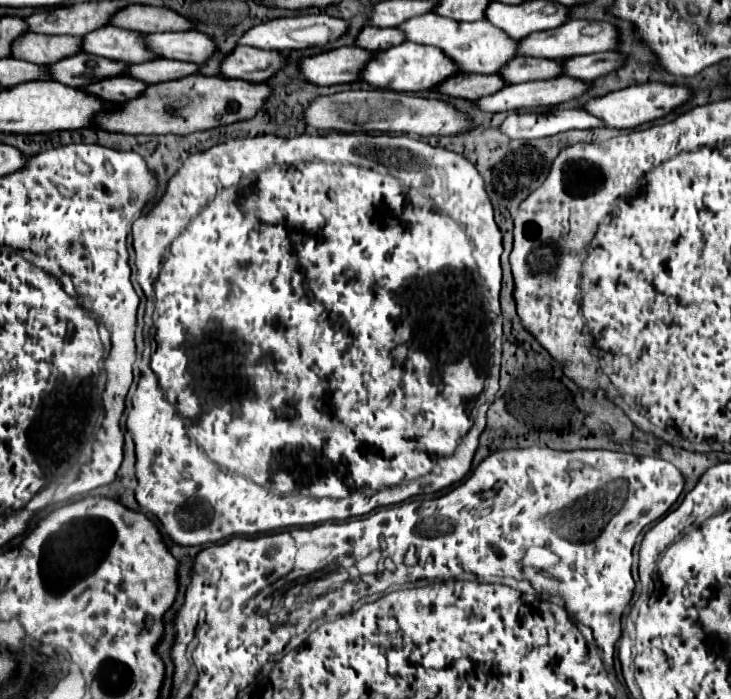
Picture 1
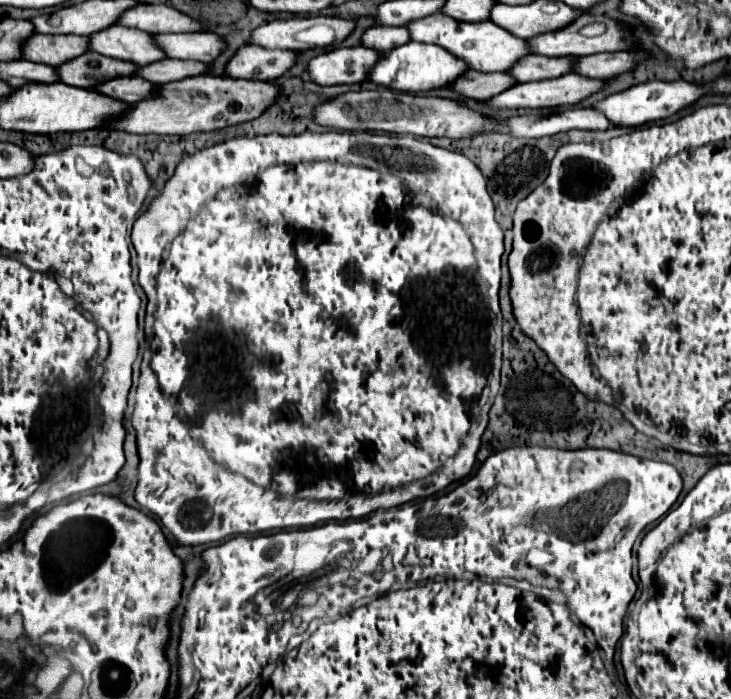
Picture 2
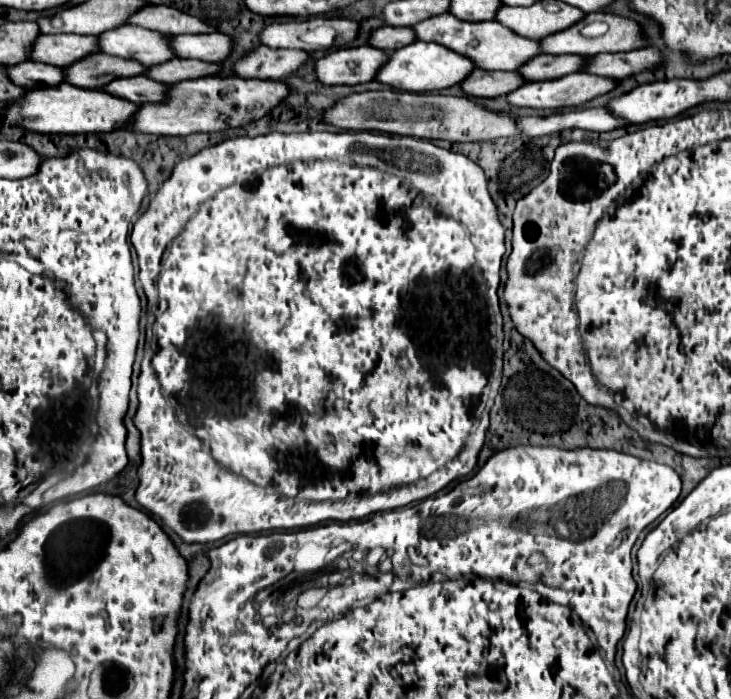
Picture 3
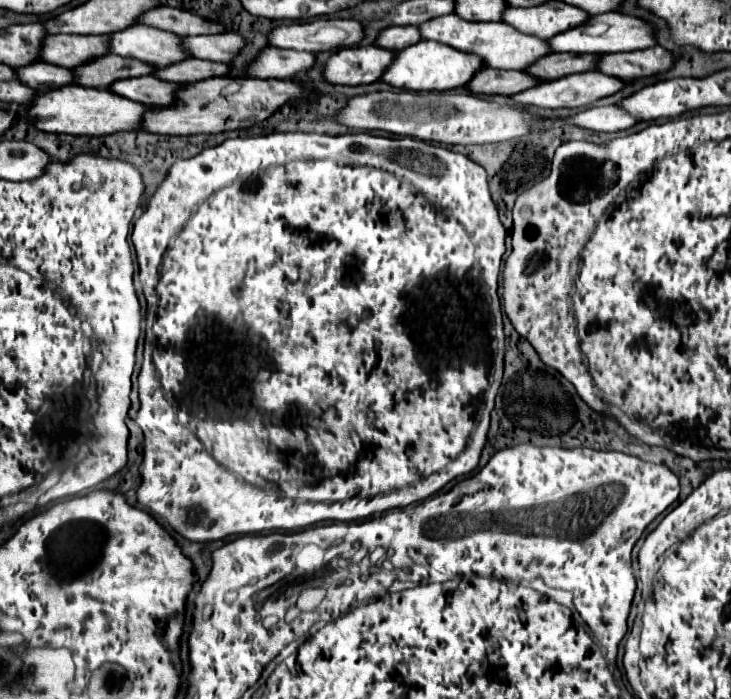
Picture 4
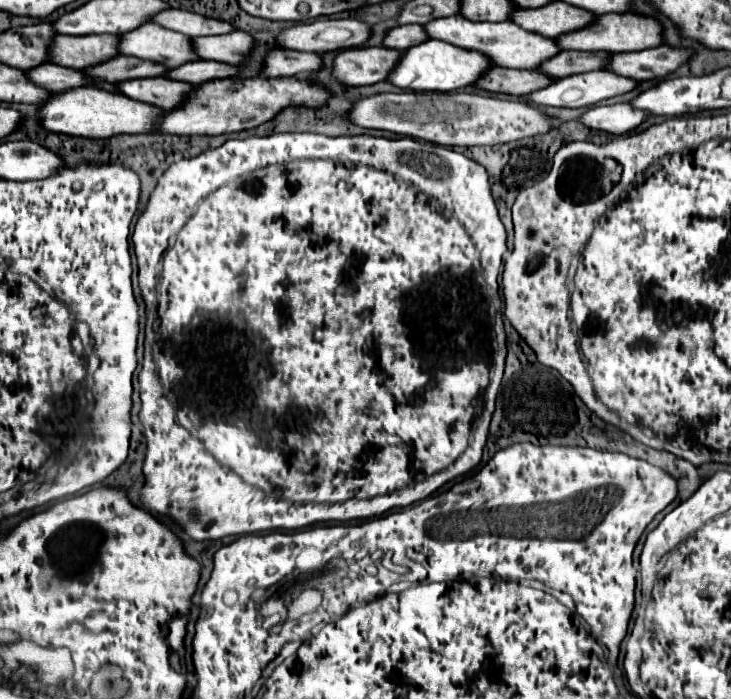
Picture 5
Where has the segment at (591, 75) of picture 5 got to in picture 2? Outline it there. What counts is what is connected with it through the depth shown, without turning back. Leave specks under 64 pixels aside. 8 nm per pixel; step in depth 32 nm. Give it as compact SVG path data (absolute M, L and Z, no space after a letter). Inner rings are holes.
M566 74L552 80L542 82L526 82L516 84L508 92L494 96L488 100L490 106L496 108L558 108L572 106L582 102L584 98L604 90L606 80L588 78L582 74Z

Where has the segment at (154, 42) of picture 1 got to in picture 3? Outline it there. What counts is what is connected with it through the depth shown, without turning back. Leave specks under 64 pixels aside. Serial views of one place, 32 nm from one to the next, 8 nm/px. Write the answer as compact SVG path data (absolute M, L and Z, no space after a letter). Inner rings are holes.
M182 34L172 38L172 48L180 58L198 58L204 62L222 62L230 56L236 40L228 34Z

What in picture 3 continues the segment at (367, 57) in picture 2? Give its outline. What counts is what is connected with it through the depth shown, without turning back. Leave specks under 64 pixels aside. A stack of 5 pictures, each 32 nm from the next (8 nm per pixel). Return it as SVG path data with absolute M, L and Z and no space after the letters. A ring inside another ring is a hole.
M374 46L338 48L316 62L316 76L322 84L362 84L372 82L376 72L388 62L388 54Z

